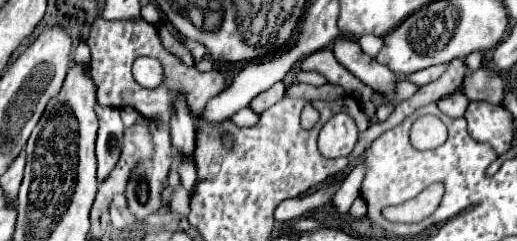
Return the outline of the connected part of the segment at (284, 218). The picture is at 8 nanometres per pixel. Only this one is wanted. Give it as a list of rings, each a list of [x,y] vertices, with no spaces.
[[[336,181],[334,185],[328,185],[328,189],[320,189],[312,195],[306,195],[306,197],[294,197],[294,199],[286,199],[282,201],[276,211],[274,211],[274,219],[278,223],[290,223],[298,217],[302,217],[304,213],[312,211],[312,209],[318,209],[318,207],[324,207],[326,203],[332,201],[332,197],[336,195],[336,191],[340,189],[342,181]]]

